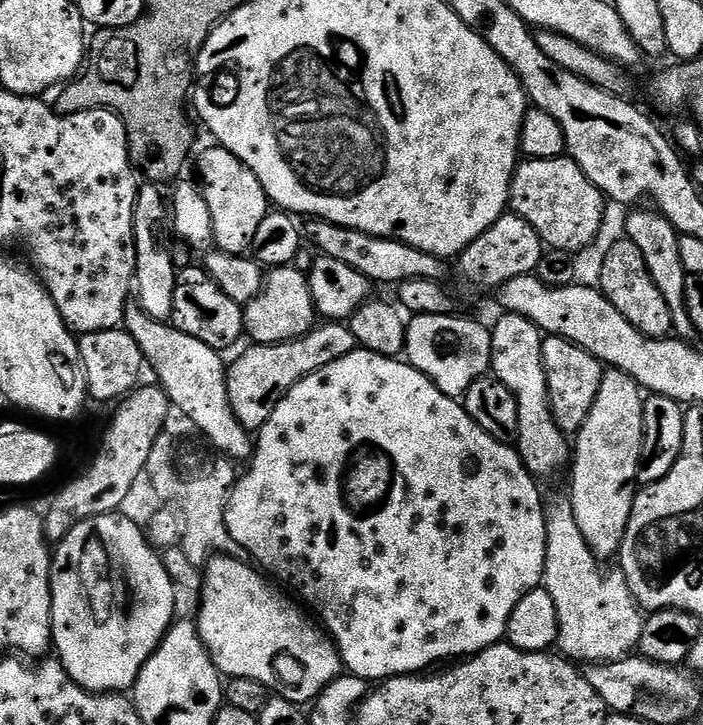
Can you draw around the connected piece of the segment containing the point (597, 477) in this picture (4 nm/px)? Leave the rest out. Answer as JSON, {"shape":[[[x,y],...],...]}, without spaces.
{"shape":[[[615,370],[605,371],[602,386],[598,390],[598,398],[594,398],[594,406],[586,422],[574,436],[574,451],[570,456],[570,469],[572,468],[570,495],[574,522],[578,524],[578,530],[582,530],[582,538],[586,538],[593,556],[601,562],[608,562],[611,556],[613,559],[619,553],[620,544],[626,534],[626,526],[630,522],[632,507],[636,501],[638,491],[636,475],[644,433],[644,402],[645,397],[642,395],[640,385],[634,383],[626,373]]]}

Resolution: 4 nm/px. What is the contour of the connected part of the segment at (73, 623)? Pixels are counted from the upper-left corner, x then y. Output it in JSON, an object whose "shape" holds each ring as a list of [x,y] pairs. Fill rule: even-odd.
{"shape":[[[124,514],[95,516],[82,521],[78,526],[74,526],[74,530],[70,530],[70,534],[66,534],[64,540],[55,545],[52,557],[52,648],[66,674],[70,674],[70,678],[74,678],[74,682],[87,692],[124,694],[135,689],[142,666],[146,666],[148,659],[158,650],[158,646],[164,641],[164,635],[168,633],[178,616],[176,613],[178,589],[173,584],[170,574],[166,574],[161,553],[149,543],[145,529],[141,525],[139,528],[130,517],[120,515]]]}

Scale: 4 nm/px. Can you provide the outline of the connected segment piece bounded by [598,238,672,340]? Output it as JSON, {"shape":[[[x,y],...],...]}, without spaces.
{"shape":[[[621,238],[604,256],[600,264],[600,281],[598,287],[605,298],[642,334],[653,336],[659,340],[665,339],[672,332],[670,310],[666,307],[666,300],[659,293],[654,280],[647,270],[646,261],[641,250],[627,238]]]}

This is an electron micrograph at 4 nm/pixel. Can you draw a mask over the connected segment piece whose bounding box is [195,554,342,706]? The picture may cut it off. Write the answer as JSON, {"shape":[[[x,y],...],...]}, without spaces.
{"shape":[[[216,554],[203,569],[200,616],[195,617],[202,642],[221,677],[254,678],[279,699],[307,705],[341,675],[340,652],[315,623],[308,624],[283,591],[275,592],[251,563],[244,562]]]}

